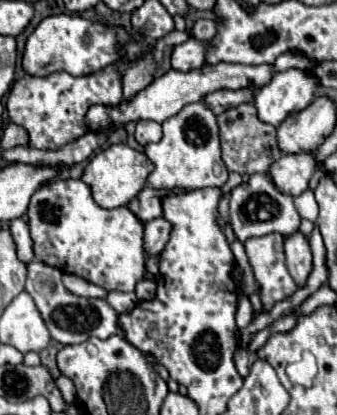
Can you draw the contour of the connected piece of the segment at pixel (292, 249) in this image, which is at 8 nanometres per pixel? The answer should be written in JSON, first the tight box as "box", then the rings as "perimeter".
{"box":[285,231,313,287],"perimeter":[[[299,231],[285,239],[285,255],[287,255],[287,269],[295,279],[297,287],[305,287],[309,273],[313,271],[313,257],[309,249],[309,241]]]}

